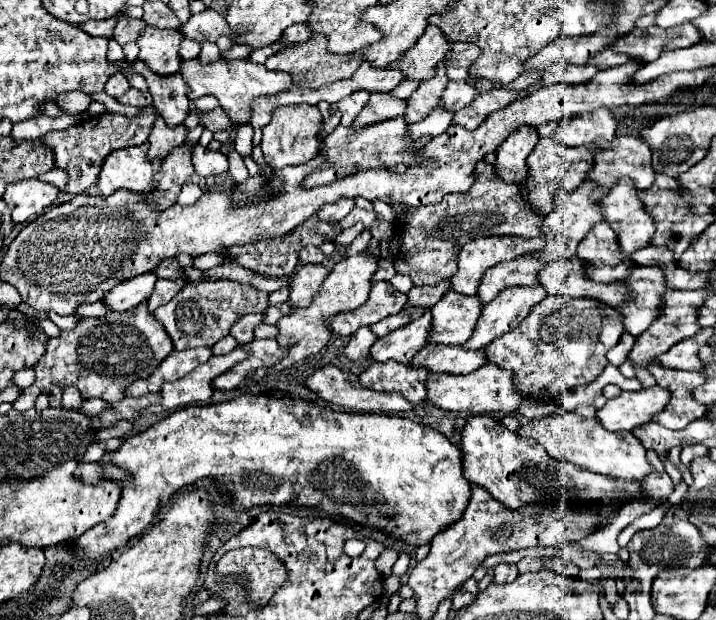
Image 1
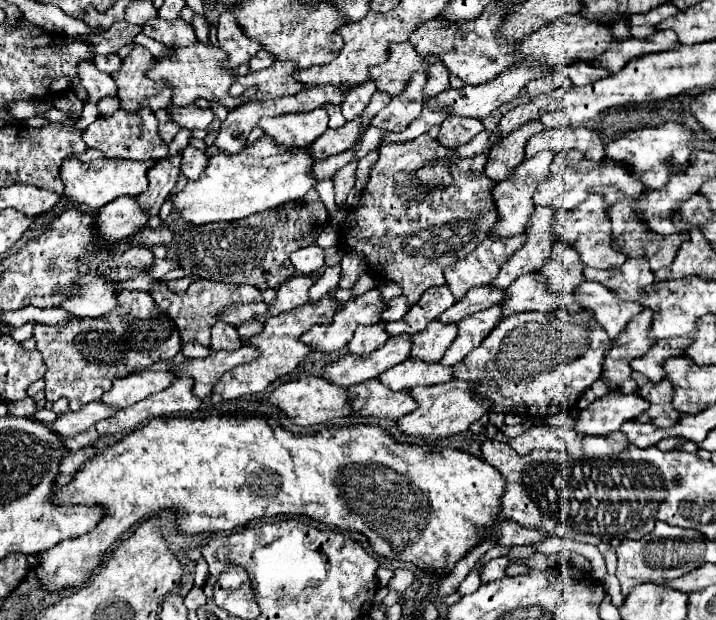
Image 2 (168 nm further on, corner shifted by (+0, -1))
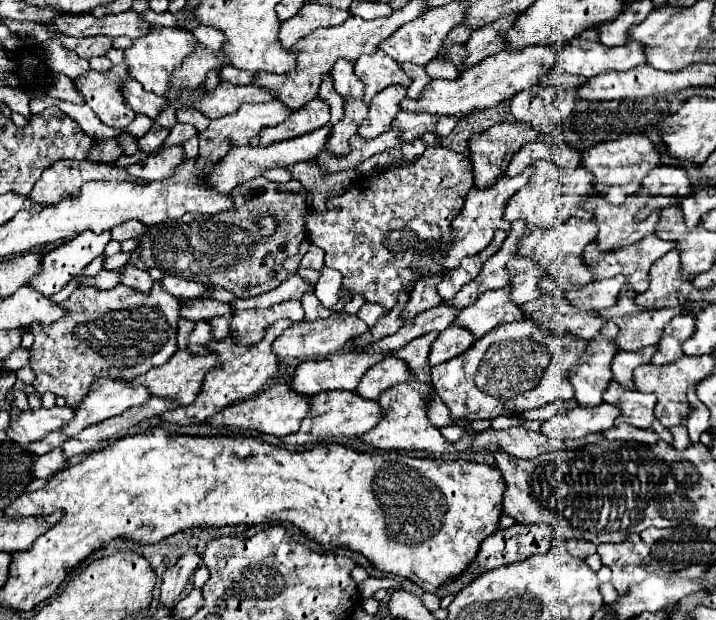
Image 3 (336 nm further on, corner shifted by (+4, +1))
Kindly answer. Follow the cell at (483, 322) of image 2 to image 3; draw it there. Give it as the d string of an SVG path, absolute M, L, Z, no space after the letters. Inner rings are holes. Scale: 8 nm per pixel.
M450 326L448 330L440 332L438 338L434 340L430 356L428 356L430 366L442 364L442 362L446 362L446 360L450 360L450 358L466 352L472 346L472 342L474 342L474 338L466 330Z

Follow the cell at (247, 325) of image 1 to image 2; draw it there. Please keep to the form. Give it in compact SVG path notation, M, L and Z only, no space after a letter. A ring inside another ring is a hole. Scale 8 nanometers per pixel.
M220 322L212 328L212 348L214 350L238 350L242 346L242 338L238 330L226 322Z

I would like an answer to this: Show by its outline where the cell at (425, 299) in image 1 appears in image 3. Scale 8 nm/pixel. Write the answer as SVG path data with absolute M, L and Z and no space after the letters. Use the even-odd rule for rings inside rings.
M364 304L364 306L358 310L356 316L358 316L362 322L366 322L368 326L372 326L384 312L386 312L386 310L384 310L382 306L376 306L376 304Z

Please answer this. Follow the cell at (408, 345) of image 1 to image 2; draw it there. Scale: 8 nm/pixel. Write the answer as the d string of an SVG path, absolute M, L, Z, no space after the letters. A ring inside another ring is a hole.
M400 334L394 338L390 336L386 340L386 344L382 348L378 348L376 352L370 352L364 356L348 354L348 356L340 358L338 362L328 364L324 370L324 378L348 388L352 384L360 384L364 380L378 378L382 372L390 370L392 366L408 360L410 350L412 350L412 340L408 334Z

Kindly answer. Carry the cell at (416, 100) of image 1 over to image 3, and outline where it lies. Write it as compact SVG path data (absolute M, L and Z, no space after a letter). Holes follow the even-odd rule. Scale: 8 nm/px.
M390 86L384 88L380 94L372 98L368 104L368 116L362 120L358 134L362 138L376 138L378 134L386 132L400 110L400 98L406 96L404 86Z

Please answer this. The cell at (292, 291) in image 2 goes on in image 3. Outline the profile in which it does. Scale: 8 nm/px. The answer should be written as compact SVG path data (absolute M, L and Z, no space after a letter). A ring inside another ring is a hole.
M288 300L274 304L266 310L242 310L236 312L230 322L232 342L242 346L254 346L264 338L264 330L270 328L276 320L286 318L292 322L304 320L304 310L298 300Z

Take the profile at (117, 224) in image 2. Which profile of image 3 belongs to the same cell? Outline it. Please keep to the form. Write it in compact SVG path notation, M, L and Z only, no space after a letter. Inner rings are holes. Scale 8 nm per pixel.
M80 234L52 252L42 256L40 272L28 280L26 286L32 290L52 296L60 292L72 278L76 278L94 258L104 252L104 246L110 242L110 234Z

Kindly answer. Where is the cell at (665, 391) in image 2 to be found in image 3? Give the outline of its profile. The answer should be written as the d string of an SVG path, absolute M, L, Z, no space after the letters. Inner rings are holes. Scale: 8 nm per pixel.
M610 382L608 390L602 394L602 400L620 408L622 416L616 418L616 424L626 422L636 428L648 428L654 420L654 406L656 406L654 394L640 394L636 390L620 390L616 382Z

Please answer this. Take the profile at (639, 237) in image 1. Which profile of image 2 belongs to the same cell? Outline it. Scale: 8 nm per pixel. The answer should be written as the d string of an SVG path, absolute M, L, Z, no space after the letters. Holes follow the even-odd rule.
M592 194L586 202L576 206L574 210L562 210L558 212L558 218L554 222L554 232L558 238L566 244L572 244L586 266L592 268L612 268L612 266L622 266L626 262L626 254L618 252L612 248L612 230L610 230L610 218L608 218L608 206L604 196Z

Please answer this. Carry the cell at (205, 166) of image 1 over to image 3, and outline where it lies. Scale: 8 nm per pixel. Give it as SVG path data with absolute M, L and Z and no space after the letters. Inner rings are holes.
M172 146L164 148L158 154L150 154L144 160L128 166L128 174L134 180L160 180L172 176L172 172L182 164L184 160L184 148L182 146Z

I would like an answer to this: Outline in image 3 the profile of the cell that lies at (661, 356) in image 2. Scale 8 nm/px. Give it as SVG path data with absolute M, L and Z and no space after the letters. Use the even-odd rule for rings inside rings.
M648 346L644 350L636 350L636 352L616 352L612 358L612 380L618 382L624 390L632 390L632 372L642 366L648 364L652 354L656 352L656 346Z

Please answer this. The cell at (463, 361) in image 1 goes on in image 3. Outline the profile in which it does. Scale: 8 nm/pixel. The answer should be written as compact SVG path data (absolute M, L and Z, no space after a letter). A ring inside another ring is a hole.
M386 356L384 360L380 360L378 364L366 370L366 374L362 376L354 392L366 400L376 400L376 394L380 394L380 390L386 390L388 386L400 384L406 380L410 382L412 374L408 374L408 368L404 366L404 362L400 362L400 358Z

